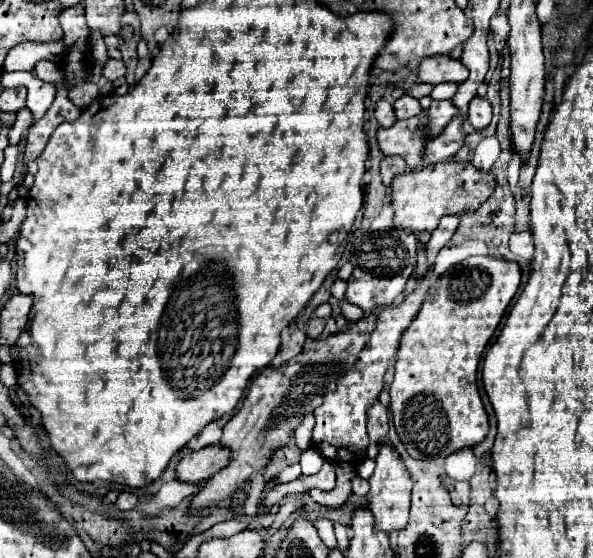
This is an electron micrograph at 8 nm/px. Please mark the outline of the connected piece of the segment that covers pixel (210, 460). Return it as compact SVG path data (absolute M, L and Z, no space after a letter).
M220 444L200 448L198 452L186 454L176 466L176 474L182 482L208 482L218 470L226 468L230 460L230 450Z

